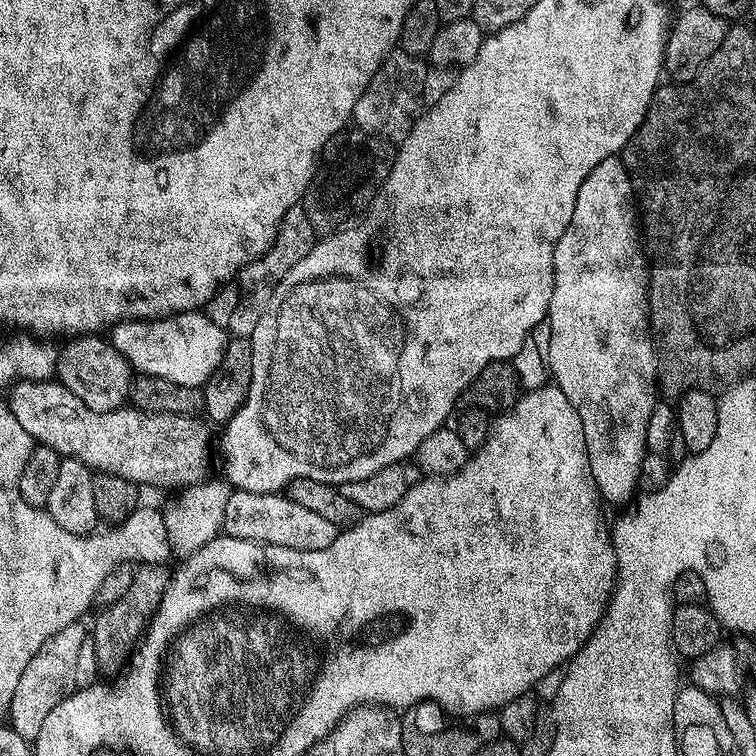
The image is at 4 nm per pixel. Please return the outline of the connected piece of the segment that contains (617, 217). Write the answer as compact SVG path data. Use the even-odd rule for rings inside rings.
M619 155L606 158L590 170L586 182L582 182L582 190L578 190L578 202L574 202L574 214L570 218L570 226L558 238L554 250L554 294L550 298L550 306L546 317L548 328L548 344L546 355L548 358L548 371L555 387L570 398L574 410L578 410L578 418L582 418L582 430L586 450L590 458L590 474L594 474L594 482L600 491L600 499L605 505L633 503L638 492L638 474L642 466L642 458L646 455L646 422L650 422L650 410L658 402L658 389L656 386L656 348L652 345L650 329L648 327L648 270L646 267L646 253L643 247L638 246L638 208L634 203L632 183L623 159Z

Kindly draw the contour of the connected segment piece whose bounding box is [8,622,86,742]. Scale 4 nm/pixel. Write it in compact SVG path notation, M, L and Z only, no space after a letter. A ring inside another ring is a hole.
M77 622L70 626L62 626L58 634L54 634L34 654L22 672L17 689L11 698L8 720L12 729L29 742L34 742L40 730L42 730L43 719L59 702L62 702L69 693L75 691L75 667L77 659L86 648L86 628L83 623Z

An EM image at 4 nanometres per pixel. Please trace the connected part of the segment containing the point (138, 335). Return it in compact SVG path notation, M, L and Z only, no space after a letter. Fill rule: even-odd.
M200 310L179 312L176 316L164 316L160 320L123 320L110 332L112 347L120 351L137 373L166 378L166 382L178 382L178 386L195 388L204 385L214 374L214 370L218 370L218 362L222 362L222 354L228 341L225 329L214 326L214 322L210 322L210 318Z

